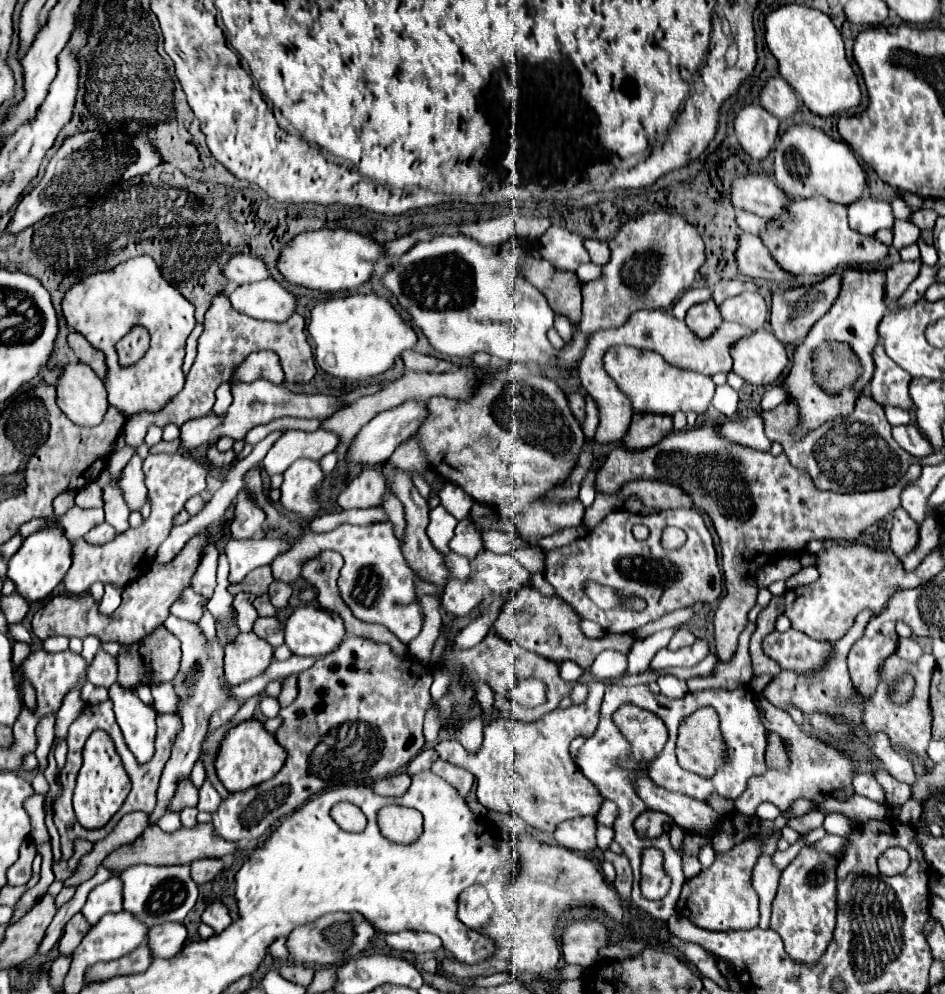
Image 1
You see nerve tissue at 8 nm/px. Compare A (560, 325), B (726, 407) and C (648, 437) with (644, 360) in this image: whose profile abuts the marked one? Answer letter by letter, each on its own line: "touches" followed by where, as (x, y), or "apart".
A: apart
B: touches (713, 395)
C: touches (653, 414)

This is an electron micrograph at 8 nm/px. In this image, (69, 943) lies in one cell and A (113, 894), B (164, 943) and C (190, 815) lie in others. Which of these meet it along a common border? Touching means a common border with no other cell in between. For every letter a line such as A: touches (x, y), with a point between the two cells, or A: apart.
A: touches (85, 918)
B: apart
C: apart

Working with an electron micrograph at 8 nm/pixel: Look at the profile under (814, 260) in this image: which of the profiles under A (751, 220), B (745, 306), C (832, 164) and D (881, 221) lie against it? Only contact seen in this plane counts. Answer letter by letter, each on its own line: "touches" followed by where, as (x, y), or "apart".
A: touches (766, 228)
B: apart
C: touches (824, 196)
D: touches (855, 229)

